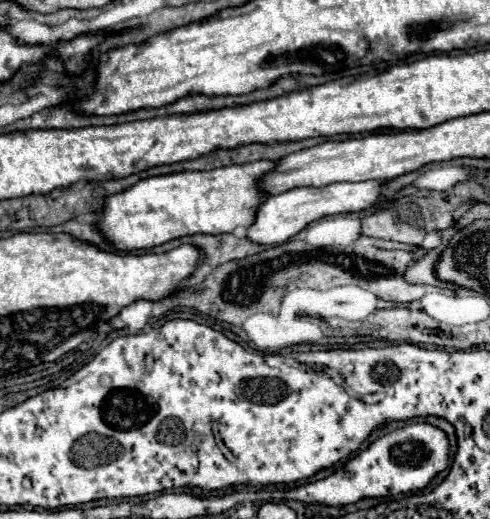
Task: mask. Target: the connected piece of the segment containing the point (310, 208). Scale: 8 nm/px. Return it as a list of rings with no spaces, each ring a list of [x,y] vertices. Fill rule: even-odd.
[[[363,181],[363,183],[333,183],[329,187],[297,187],[291,191],[285,191],[281,195],[269,195],[257,209],[255,221],[247,227],[247,239],[259,245],[279,245],[289,241],[293,235],[297,235],[305,225],[311,221],[339,215],[339,213],[351,213],[351,211],[363,211],[373,205],[373,201],[383,191],[383,181]]]

